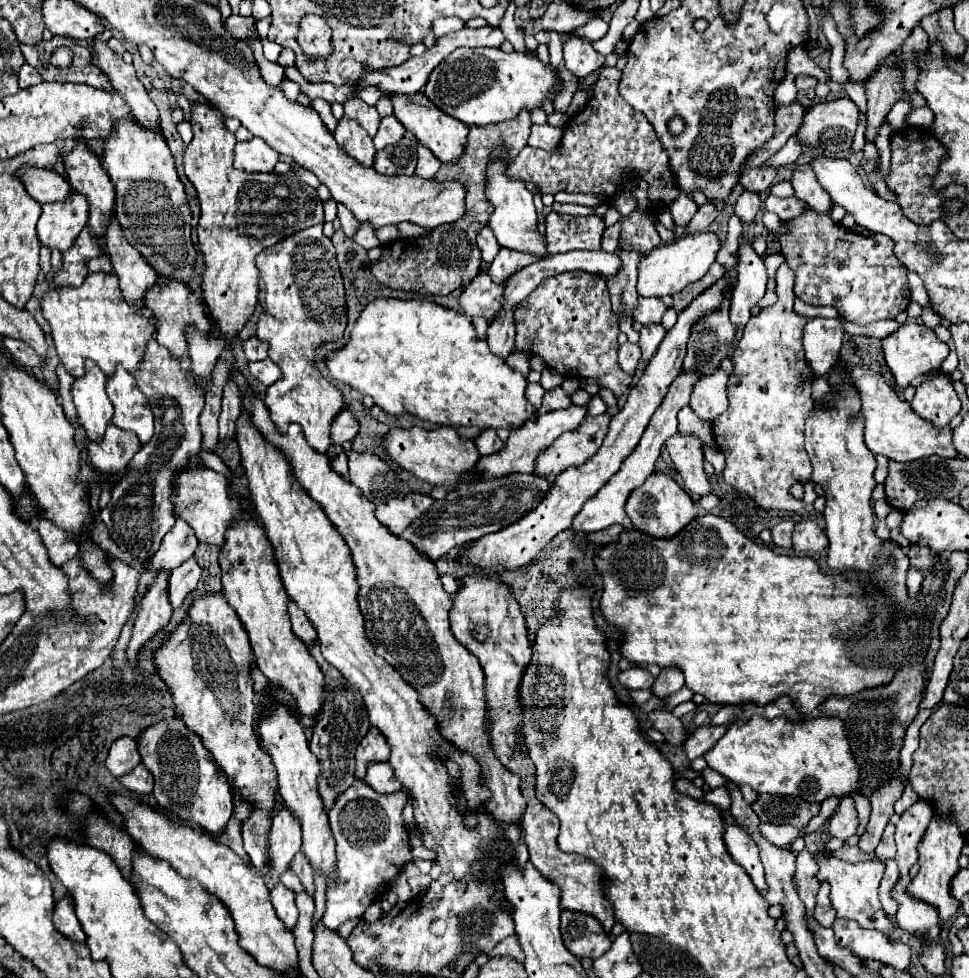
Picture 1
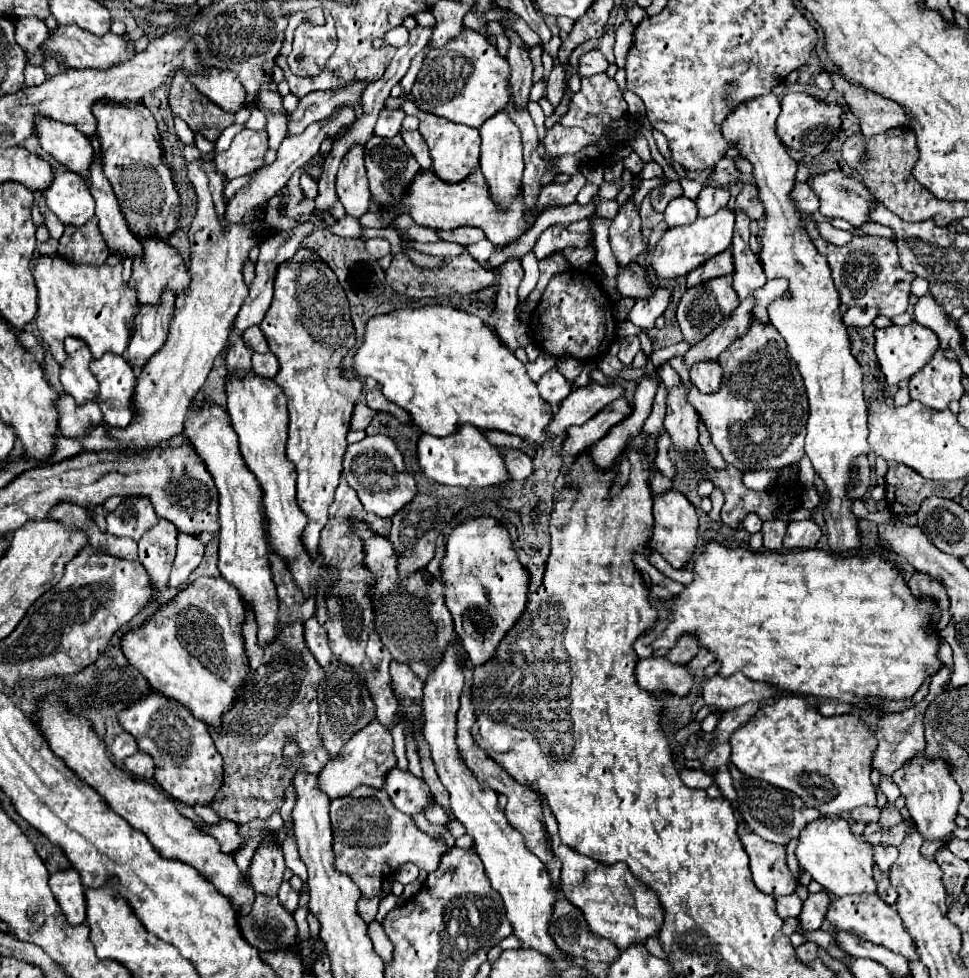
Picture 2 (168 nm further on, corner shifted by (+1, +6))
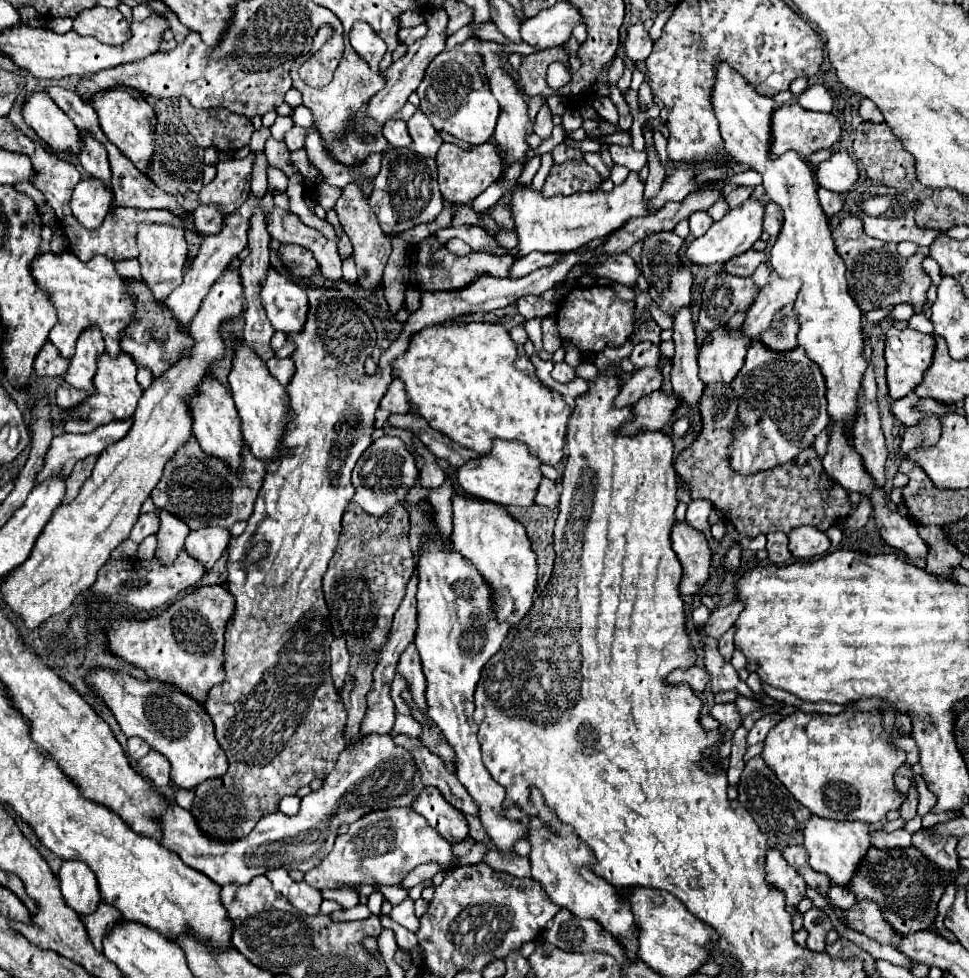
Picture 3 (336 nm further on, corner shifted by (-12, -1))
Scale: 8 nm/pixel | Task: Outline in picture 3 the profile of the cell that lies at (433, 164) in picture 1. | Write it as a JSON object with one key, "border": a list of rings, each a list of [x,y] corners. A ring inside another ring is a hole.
{"border":[[[415,112],[415,116],[407,122],[407,128],[413,138],[413,150],[421,156],[435,158],[443,140],[437,130],[433,130],[429,118],[425,118],[423,112]]]}

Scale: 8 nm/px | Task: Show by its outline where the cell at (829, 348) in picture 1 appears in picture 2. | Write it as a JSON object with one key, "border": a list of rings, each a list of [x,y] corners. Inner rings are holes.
{"border":[[[852,307],[844,313],[844,321],[848,327],[868,327],[878,315],[878,309],[860,309],[860,307]]]}

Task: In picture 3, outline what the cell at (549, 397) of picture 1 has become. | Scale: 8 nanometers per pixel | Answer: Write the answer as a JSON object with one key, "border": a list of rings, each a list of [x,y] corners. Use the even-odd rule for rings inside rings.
{"border":[[[561,362],[561,364],[555,364],[555,368],[553,368],[551,376],[553,376],[557,382],[561,382],[561,384],[567,384],[567,382],[571,382],[571,380],[575,378],[575,370],[573,370],[569,364]]]}

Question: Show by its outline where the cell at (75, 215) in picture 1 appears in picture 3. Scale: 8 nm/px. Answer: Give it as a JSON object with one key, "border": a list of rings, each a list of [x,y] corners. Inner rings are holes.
{"border":[[[85,178],[75,186],[69,208],[83,228],[95,230],[105,220],[109,204],[111,204],[111,192],[103,186],[103,182],[95,178]]]}

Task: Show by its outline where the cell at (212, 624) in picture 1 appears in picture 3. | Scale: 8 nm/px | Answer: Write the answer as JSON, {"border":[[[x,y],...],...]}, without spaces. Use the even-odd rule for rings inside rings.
{"border":[[[203,586],[173,602],[163,614],[137,622],[117,620],[107,632],[111,652],[141,668],[151,680],[177,686],[183,694],[205,702],[209,690],[225,680],[225,624],[233,618],[233,598],[225,586]]]}

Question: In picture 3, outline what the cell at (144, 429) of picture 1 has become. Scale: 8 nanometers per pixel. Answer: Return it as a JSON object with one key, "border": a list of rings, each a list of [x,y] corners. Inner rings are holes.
{"border":[[[101,354],[97,368],[99,370],[93,378],[97,392],[93,396],[89,396],[85,402],[81,402],[81,406],[77,406],[75,410],[61,416],[65,422],[65,432],[75,432],[75,434],[91,432],[101,424],[109,424],[113,420],[125,420],[125,418],[133,416],[137,400],[143,394],[143,388],[135,380],[137,366],[133,364],[133,358],[129,358],[129,354],[119,354],[117,358],[109,358],[109,354]]]}

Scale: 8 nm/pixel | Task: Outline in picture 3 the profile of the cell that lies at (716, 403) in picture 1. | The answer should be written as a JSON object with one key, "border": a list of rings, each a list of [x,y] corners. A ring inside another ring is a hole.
{"border":[[[717,328],[711,332],[699,352],[699,378],[705,384],[731,384],[743,366],[749,344],[751,340],[739,330],[725,332],[723,328]]]}

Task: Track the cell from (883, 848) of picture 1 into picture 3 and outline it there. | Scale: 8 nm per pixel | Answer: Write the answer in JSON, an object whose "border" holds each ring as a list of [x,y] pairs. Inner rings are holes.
{"border":[[[911,786],[905,802],[899,806],[899,814],[903,820],[913,820],[917,816],[917,798],[919,798],[917,790],[915,790],[915,786]]]}

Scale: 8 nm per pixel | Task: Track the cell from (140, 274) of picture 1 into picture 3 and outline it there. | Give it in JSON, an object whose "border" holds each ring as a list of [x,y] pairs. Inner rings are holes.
{"border":[[[81,134],[85,146],[79,154],[79,162],[85,172],[89,172],[93,178],[105,182],[105,186],[111,190],[111,170],[109,170],[109,160],[107,160],[107,150],[103,148],[101,142],[95,138]]]}

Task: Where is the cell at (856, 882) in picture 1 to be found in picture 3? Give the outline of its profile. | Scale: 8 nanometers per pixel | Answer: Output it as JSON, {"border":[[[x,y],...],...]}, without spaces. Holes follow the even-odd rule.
{"border":[[[811,816],[805,826],[805,850],[809,854],[809,866],[815,872],[827,874],[835,884],[849,886],[849,878],[853,878],[853,870],[857,870],[857,862],[861,862],[861,854],[871,846],[871,832],[865,822],[833,822],[827,818]]]}

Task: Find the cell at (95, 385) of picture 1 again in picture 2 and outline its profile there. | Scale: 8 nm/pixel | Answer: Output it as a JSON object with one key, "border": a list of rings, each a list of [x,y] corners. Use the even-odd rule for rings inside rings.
{"border":[[[66,337],[64,349],[68,359],[60,365],[60,383],[62,387],[78,401],[84,403],[96,397],[98,383],[92,371],[88,371],[88,363],[92,361],[92,353],[84,341],[78,337]]]}

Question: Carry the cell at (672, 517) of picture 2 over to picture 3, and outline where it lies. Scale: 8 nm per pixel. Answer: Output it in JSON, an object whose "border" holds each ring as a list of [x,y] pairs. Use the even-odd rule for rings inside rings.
{"border":[[[675,522],[671,532],[671,546],[683,566],[681,578],[681,594],[695,594],[709,576],[711,566],[711,550],[703,532],[695,530],[687,522]]]}

